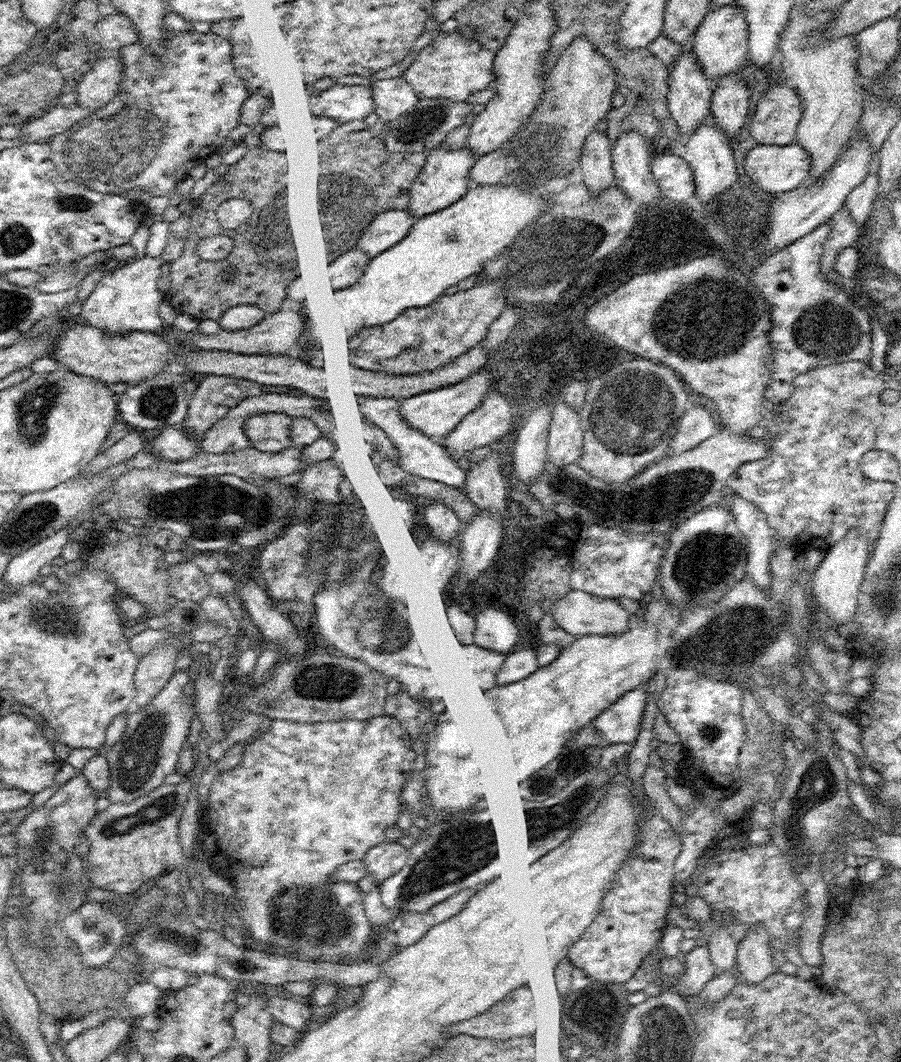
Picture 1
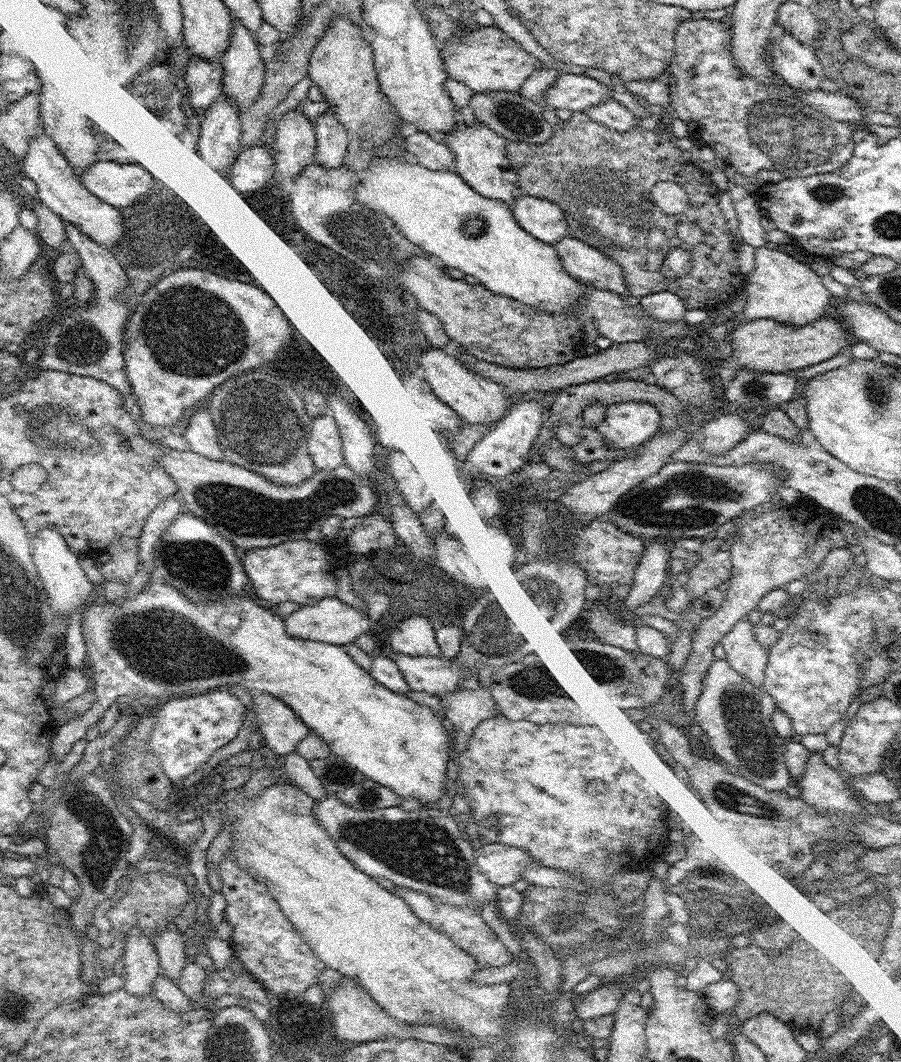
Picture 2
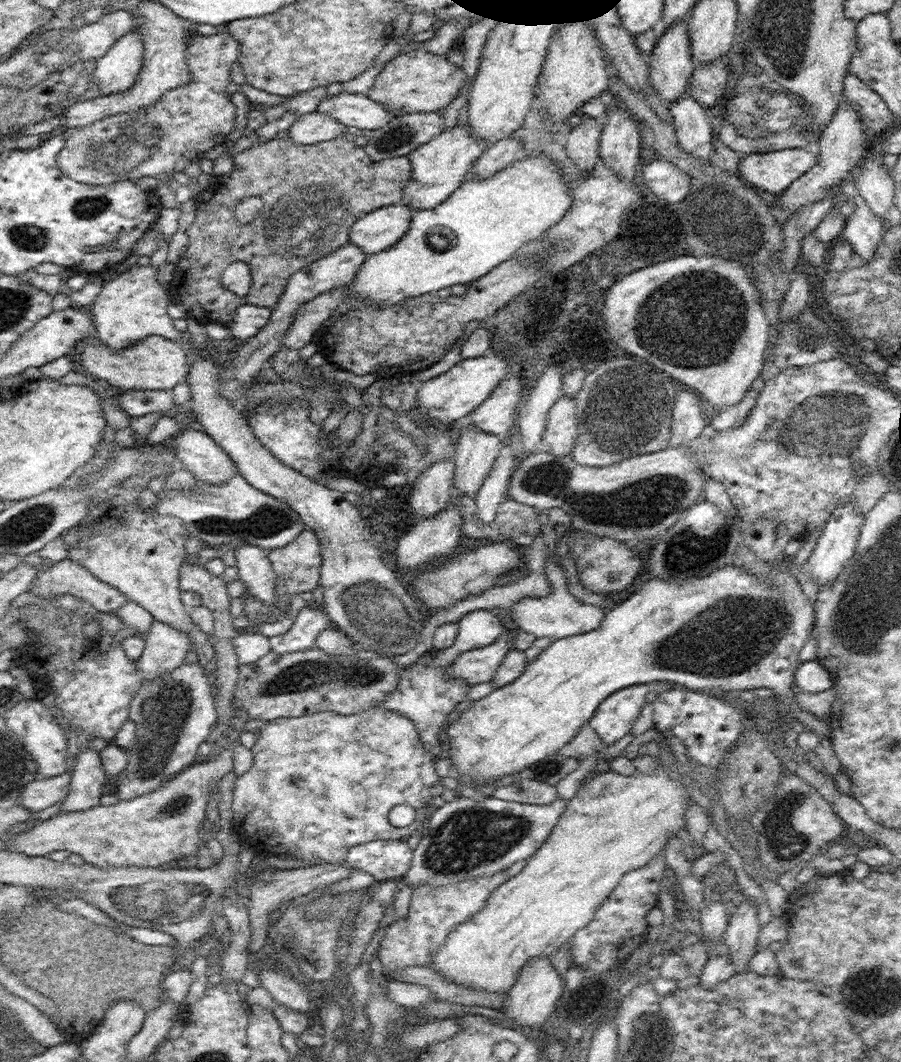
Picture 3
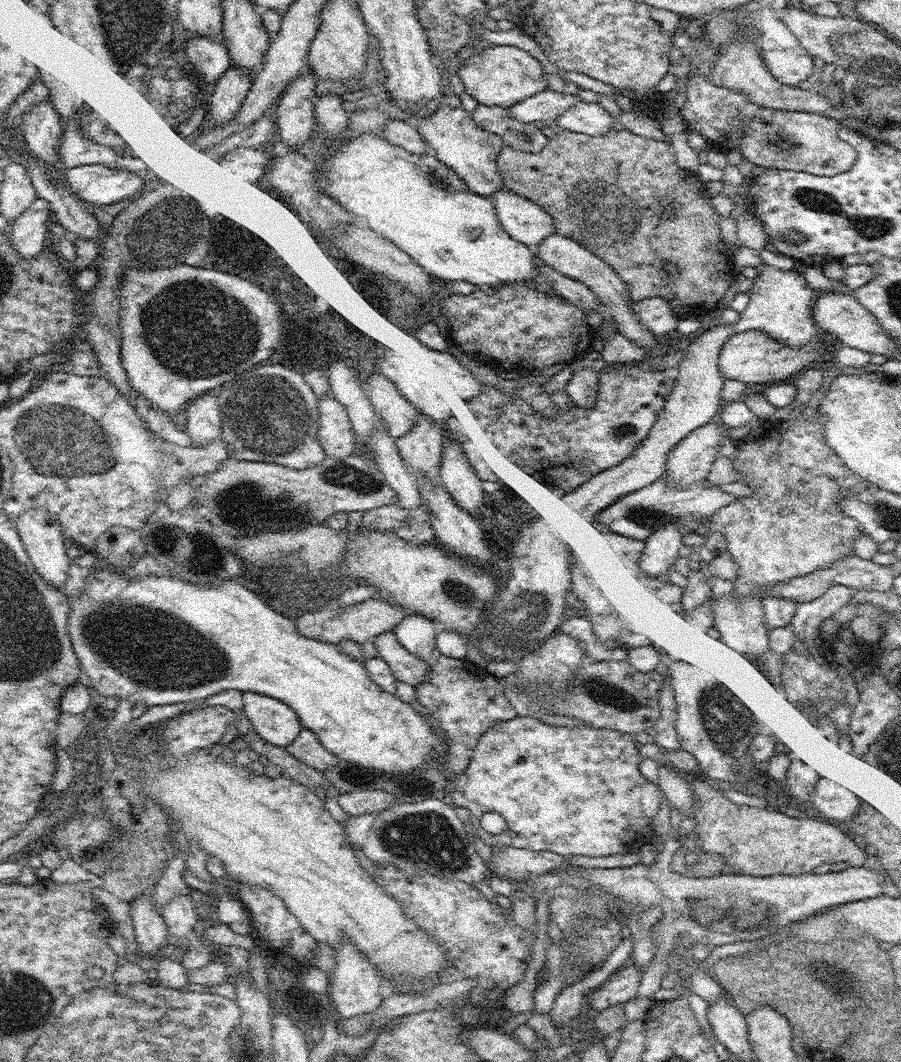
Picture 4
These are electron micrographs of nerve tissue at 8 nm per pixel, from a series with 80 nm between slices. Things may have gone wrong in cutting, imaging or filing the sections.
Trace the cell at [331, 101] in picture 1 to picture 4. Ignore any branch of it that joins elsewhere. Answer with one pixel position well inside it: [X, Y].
[548, 105]

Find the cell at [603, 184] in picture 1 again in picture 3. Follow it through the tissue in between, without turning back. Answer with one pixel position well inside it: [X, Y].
[581, 145]

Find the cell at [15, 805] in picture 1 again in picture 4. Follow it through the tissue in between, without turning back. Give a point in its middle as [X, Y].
[834, 801]

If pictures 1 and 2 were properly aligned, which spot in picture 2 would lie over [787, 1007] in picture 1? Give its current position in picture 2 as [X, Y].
[108, 1026]

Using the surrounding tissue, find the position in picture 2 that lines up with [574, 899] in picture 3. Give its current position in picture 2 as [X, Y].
[312, 911]

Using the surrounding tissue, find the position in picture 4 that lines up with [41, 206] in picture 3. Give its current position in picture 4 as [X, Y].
[867, 198]

